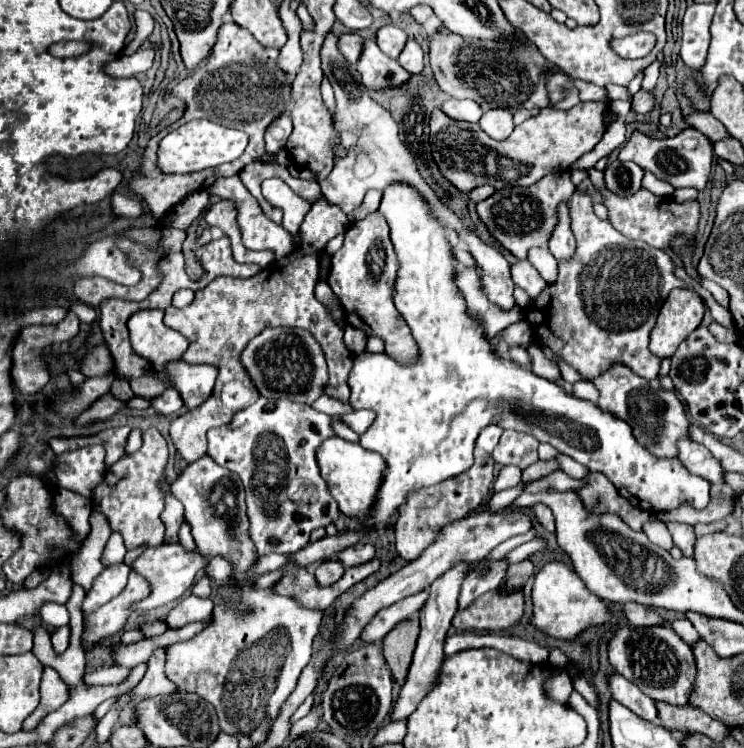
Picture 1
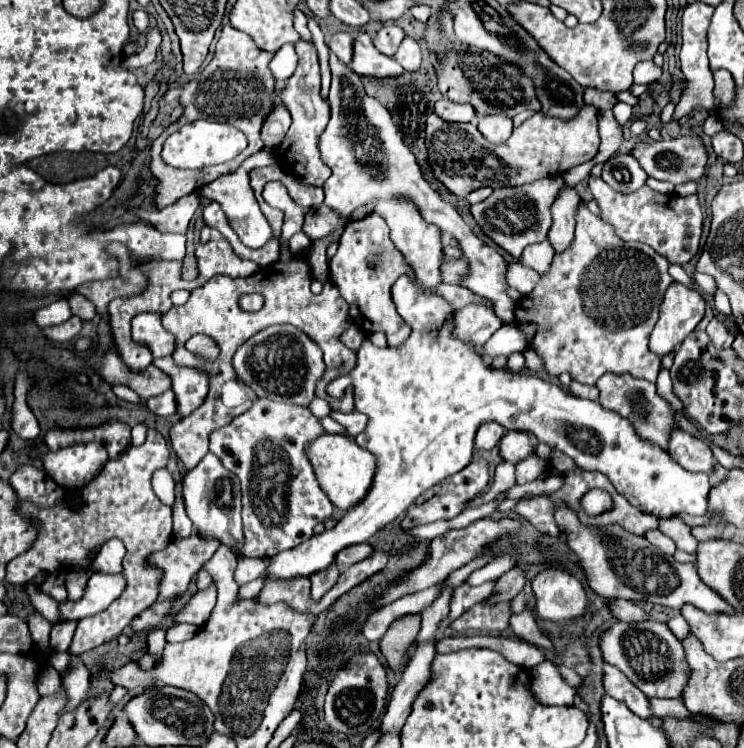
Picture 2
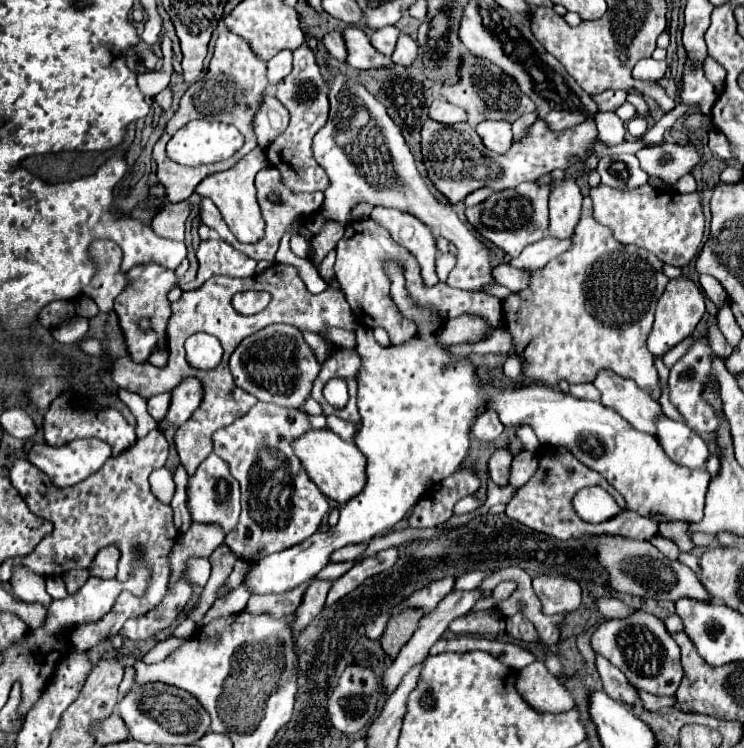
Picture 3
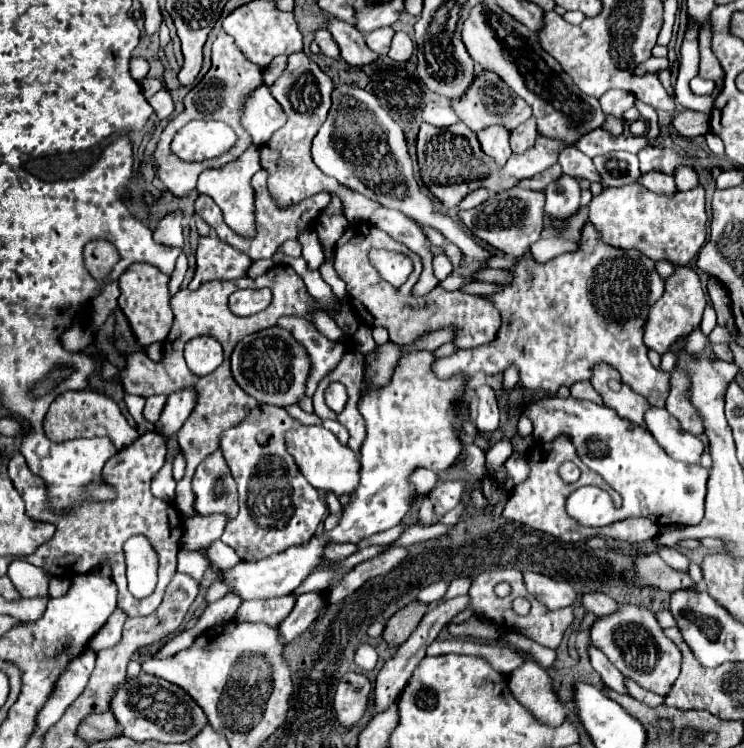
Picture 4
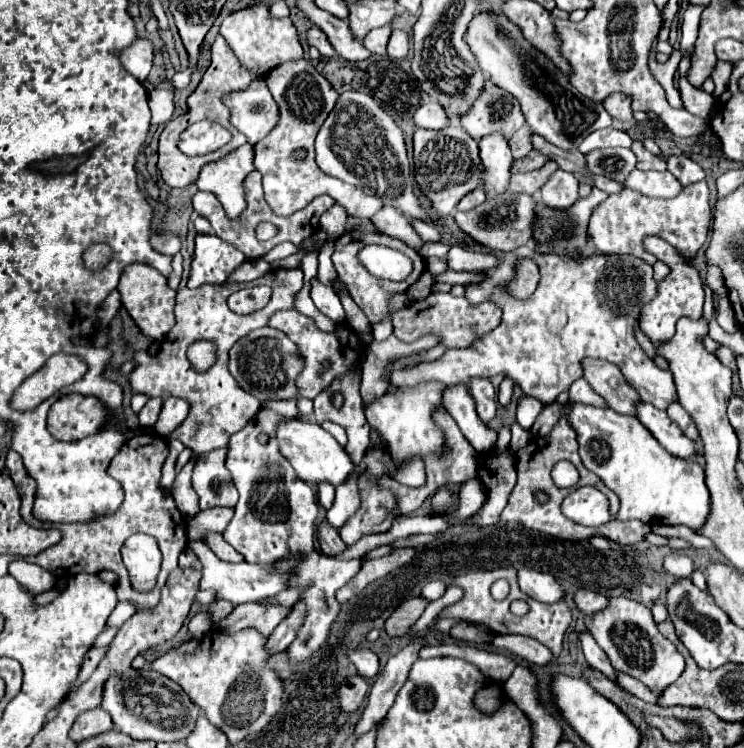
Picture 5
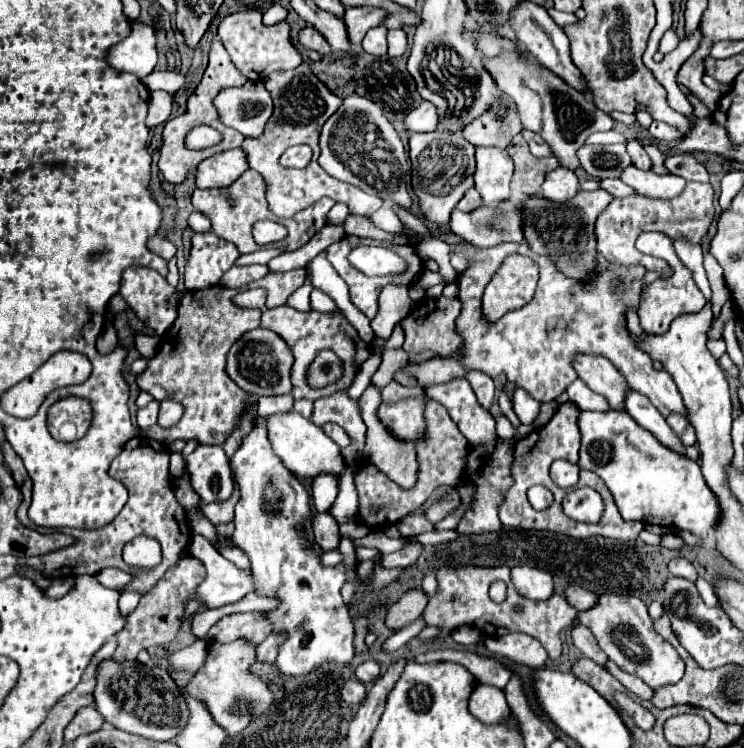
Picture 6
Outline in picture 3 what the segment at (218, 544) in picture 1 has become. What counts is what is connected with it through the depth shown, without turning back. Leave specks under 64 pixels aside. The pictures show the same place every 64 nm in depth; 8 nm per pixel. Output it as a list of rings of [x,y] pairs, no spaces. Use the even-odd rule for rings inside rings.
[[[210,454],[196,470],[196,474],[188,480],[188,510],[192,514],[194,522],[216,522],[224,528],[224,532],[230,532],[238,524],[240,516],[240,490],[238,482],[232,478],[226,462]]]

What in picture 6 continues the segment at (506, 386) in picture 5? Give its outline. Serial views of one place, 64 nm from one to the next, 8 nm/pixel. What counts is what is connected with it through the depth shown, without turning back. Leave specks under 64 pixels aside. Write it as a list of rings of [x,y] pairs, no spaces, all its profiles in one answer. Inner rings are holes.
[[[504,392],[500,394],[500,400],[498,400],[498,402],[500,402],[500,410],[502,410],[502,414],[504,414],[512,424],[514,424],[514,428],[520,426],[518,416],[516,416],[514,410],[512,410],[512,402],[510,402],[510,398],[508,398]]]

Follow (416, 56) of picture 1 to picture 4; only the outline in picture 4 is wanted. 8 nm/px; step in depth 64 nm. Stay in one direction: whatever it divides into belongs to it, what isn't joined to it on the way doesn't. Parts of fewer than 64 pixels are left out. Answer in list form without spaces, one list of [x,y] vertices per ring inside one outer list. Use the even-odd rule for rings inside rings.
[[[396,32],[392,38],[388,56],[396,62],[406,62],[406,60],[410,60],[412,52],[414,52],[414,42],[410,40],[410,36],[406,32]]]

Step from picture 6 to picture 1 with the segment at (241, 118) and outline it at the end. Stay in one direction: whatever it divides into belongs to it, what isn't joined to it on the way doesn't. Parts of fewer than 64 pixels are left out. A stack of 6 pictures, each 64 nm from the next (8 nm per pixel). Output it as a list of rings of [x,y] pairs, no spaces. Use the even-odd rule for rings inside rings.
[[[282,114],[282,118],[276,118],[274,124],[270,124],[266,128],[264,134],[264,142],[266,142],[266,150],[268,152],[278,152],[284,148],[288,136],[292,132],[292,118],[288,114]]]

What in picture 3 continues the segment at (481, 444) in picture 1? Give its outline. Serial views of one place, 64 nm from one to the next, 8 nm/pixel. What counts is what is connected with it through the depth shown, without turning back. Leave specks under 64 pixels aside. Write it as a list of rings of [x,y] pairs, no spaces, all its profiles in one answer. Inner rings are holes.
[[[482,410],[482,414],[478,414],[478,418],[472,424],[472,434],[482,440],[482,442],[492,442],[502,434],[504,426],[498,418],[498,414],[494,414],[494,410]]]

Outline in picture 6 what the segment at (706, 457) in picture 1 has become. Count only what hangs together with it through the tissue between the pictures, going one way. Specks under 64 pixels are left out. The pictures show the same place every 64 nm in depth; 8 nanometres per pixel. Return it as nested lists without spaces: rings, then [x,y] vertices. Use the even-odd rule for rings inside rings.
[[[626,390],[626,398],[624,398],[624,410],[646,430],[650,430],[664,446],[682,452],[682,442],[674,436],[674,432],[670,430],[670,426],[666,424],[664,416],[652,406],[652,402],[648,402],[646,396],[634,392],[634,390]]]

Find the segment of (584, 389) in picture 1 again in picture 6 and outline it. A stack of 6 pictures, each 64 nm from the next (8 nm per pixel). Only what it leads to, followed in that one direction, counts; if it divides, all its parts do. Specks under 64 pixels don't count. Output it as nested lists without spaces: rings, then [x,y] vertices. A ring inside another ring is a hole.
[[[576,380],[574,384],[570,384],[566,392],[568,392],[570,400],[572,400],[580,410],[598,410],[598,412],[604,412],[604,410],[610,408],[608,402],[606,402],[606,398],[598,396],[596,392],[592,392],[582,380]]]

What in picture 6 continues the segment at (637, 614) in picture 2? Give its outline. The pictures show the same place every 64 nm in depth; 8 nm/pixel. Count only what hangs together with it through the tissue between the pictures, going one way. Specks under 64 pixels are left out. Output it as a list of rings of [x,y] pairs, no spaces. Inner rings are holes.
[[[566,586],[564,588],[564,596],[566,596],[566,602],[570,606],[574,606],[578,612],[582,610],[588,610],[596,604],[596,594],[580,588],[580,586]]]

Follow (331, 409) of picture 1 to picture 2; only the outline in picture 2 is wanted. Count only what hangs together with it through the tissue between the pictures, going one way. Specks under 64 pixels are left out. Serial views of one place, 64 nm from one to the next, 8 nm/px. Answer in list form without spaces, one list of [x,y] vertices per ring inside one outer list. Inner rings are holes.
[[[314,398],[314,402],[310,402],[308,408],[310,408],[310,412],[312,412],[316,418],[324,418],[324,416],[330,414],[330,406],[328,406],[328,402],[322,400],[322,398]]]

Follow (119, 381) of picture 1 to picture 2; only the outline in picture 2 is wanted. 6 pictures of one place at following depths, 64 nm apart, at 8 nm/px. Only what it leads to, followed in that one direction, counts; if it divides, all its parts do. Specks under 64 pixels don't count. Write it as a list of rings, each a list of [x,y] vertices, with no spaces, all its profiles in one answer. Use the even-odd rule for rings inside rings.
[[[114,386],[112,390],[114,390],[114,394],[116,394],[120,400],[124,400],[124,402],[138,404],[138,406],[142,406],[142,404],[144,404],[144,402],[142,402],[142,400],[138,400],[138,396],[136,396],[130,388],[126,388],[126,386]]]

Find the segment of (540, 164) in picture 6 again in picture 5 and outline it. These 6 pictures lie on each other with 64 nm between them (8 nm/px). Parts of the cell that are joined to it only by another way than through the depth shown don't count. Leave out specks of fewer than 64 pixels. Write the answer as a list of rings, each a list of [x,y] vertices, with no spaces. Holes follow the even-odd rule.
[[[524,124],[512,138],[510,138],[510,150],[512,150],[512,156],[518,160],[518,158],[526,158],[526,154],[530,154],[532,146],[530,146],[530,128]],[[548,160],[546,166],[542,166],[538,170],[514,174],[510,180],[510,190],[512,192],[524,192],[524,194],[536,194],[540,190],[540,186],[546,184],[546,180],[552,176],[552,172],[556,168],[558,168],[558,164],[554,160]]]

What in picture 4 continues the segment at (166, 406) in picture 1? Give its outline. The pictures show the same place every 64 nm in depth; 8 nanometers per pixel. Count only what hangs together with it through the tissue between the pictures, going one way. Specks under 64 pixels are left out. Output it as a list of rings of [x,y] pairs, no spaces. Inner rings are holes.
[[[150,396],[150,398],[146,398],[144,418],[148,422],[156,422],[160,412],[162,412],[162,408],[164,408],[164,404],[166,404],[166,396]]]

